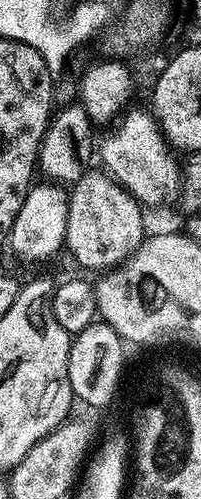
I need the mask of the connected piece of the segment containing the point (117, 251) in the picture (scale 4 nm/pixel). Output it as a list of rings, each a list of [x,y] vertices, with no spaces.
[[[88,169],[70,187],[65,250],[85,269],[105,272],[124,262],[142,244],[145,210],[124,186],[120,186],[110,174],[99,170]]]

